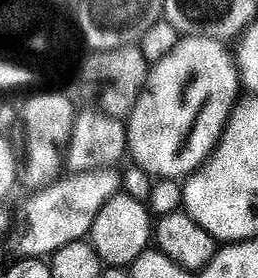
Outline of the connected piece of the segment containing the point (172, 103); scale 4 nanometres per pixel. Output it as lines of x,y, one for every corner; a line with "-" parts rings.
184,37
172,54
150,67
147,87
125,125
130,157
135,157
132,158
134,165
141,167
152,179
186,179
214,155
215,148
227,129
227,121
231,119
231,112
237,105
239,90
241,91
236,59
232,51
230,54
223,46
226,45
214,38

